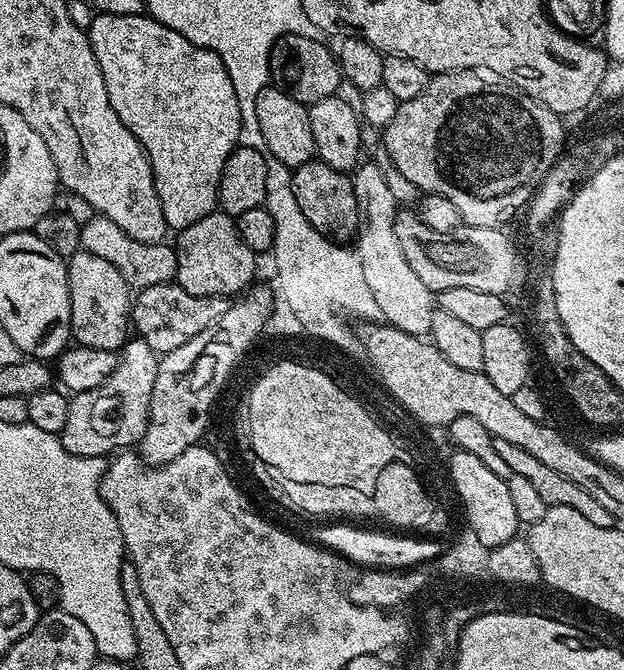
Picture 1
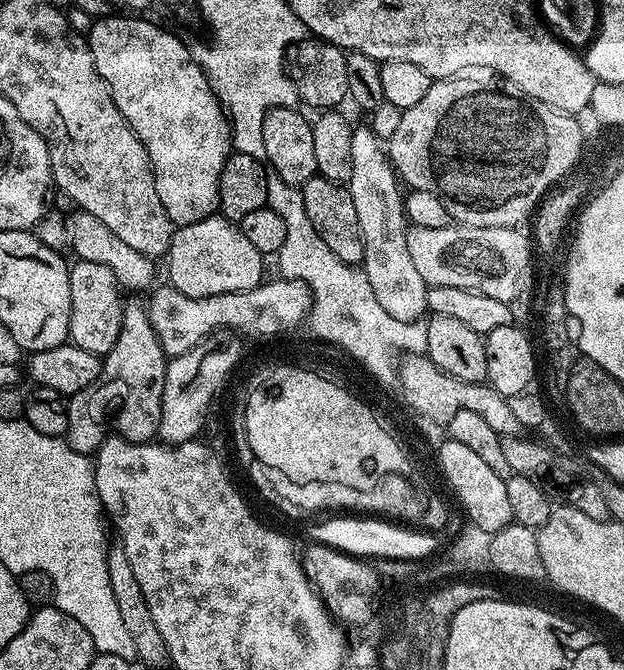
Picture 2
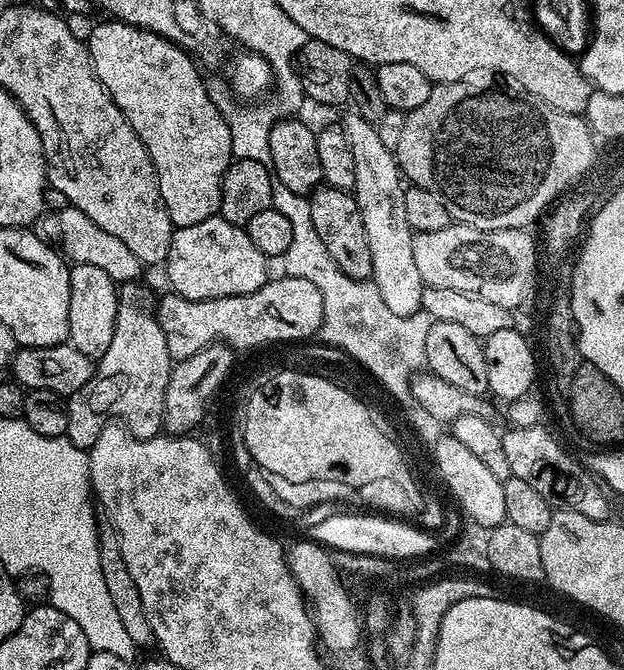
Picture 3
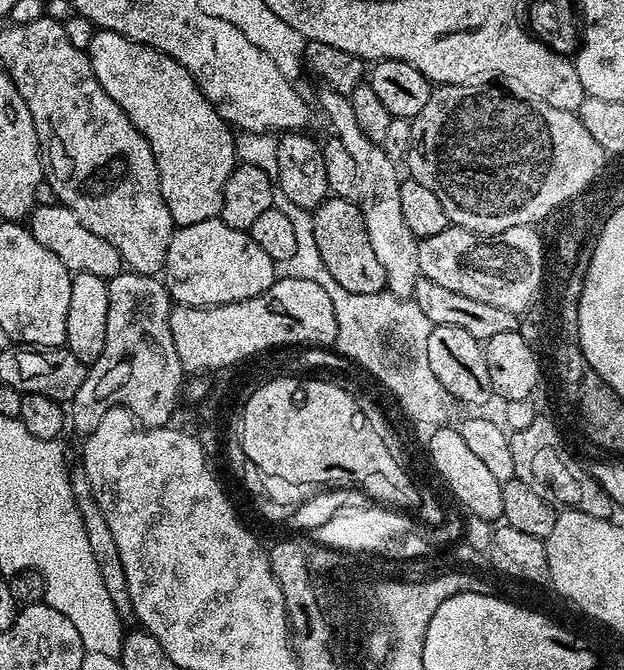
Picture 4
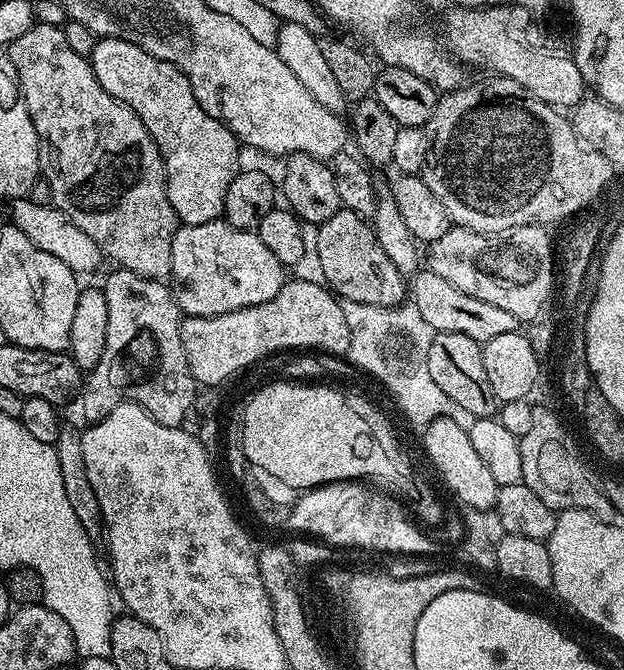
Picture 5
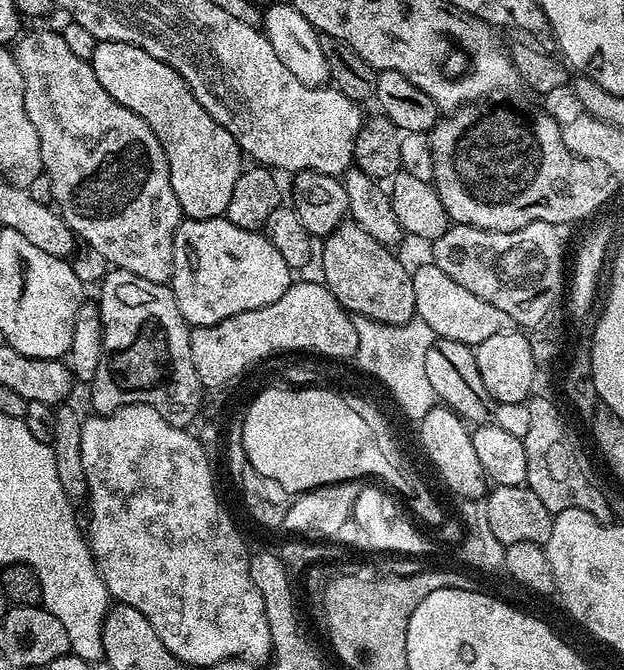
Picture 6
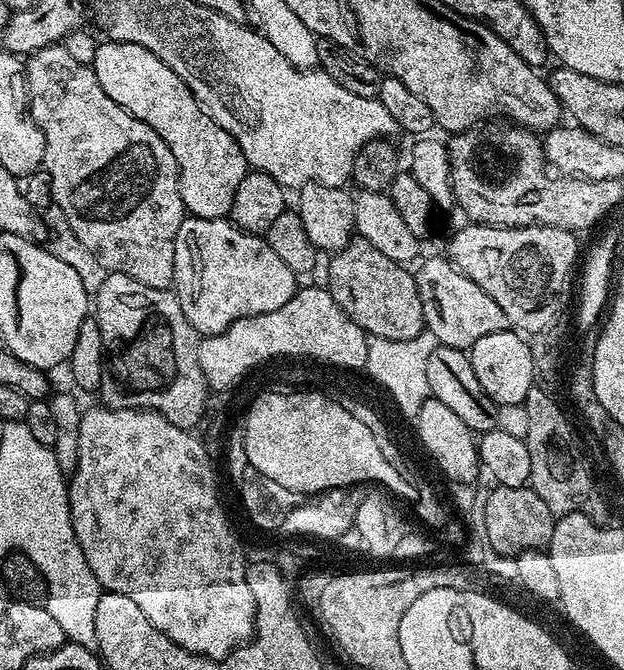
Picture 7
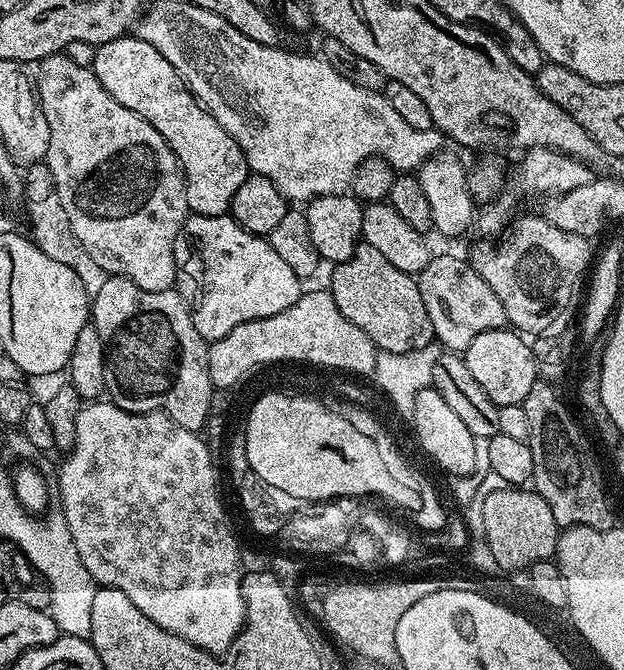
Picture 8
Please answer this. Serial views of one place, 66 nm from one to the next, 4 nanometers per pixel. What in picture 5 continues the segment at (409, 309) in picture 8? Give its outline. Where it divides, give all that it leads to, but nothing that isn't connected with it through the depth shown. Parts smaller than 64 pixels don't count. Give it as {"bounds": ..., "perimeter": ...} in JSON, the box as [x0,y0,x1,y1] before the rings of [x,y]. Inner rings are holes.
{"bounds":[316,206,406,308],"perimeter":[[[341,206],[316,228],[316,249],[322,262],[324,284],[341,301],[395,308],[406,300],[406,278],[379,245],[373,225]]]}

